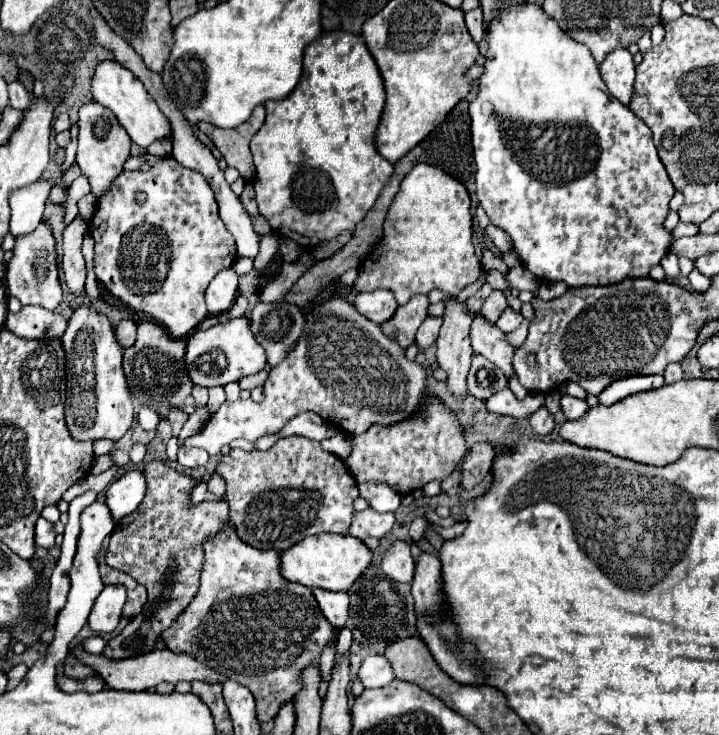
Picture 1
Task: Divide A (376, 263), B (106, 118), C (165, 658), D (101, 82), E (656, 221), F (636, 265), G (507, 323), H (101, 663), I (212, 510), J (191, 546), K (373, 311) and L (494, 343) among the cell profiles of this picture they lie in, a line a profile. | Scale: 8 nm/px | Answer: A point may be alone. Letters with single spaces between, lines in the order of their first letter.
A
B
C H
D
E F
G
I J
K
L

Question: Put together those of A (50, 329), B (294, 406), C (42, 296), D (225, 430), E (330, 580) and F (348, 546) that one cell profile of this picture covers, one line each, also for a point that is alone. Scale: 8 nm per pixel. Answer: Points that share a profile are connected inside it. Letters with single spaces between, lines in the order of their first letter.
A
B D
C
E F

